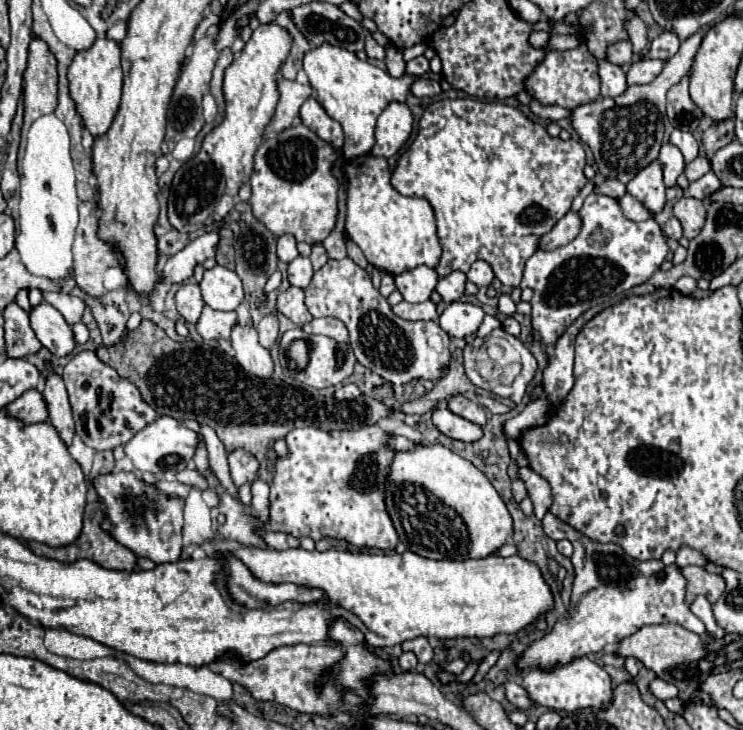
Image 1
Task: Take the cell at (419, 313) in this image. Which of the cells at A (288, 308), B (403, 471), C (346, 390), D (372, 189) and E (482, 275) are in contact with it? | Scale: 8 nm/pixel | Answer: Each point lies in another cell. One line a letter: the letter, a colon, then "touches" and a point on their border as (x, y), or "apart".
A: apart
B: apart
C: apart
D: apart
E: apart

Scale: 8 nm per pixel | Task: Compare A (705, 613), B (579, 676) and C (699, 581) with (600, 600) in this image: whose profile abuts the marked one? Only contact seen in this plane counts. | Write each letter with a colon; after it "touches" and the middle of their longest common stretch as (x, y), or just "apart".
A: touches (697, 617)
B: touches (556, 664)
C: touches (686, 585)

